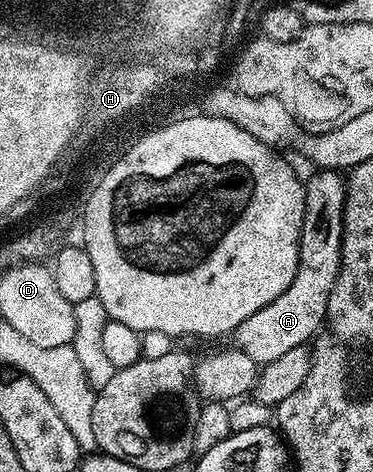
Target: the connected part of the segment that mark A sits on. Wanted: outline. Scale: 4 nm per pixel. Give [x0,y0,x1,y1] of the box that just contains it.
[232,169,346,364]

